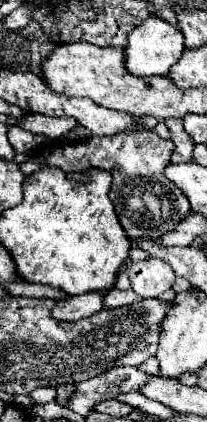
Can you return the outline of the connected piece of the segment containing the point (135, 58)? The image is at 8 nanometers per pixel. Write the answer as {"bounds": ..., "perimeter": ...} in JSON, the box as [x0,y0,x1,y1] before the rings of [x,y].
{"bounds":[124,17,184,77],"perimeter":[[[148,17],[142,25],[138,25],[130,35],[128,35],[128,45],[124,47],[124,63],[126,71],[136,75],[136,77],[164,77],[168,75],[170,67],[182,57],[184,53],[184,37],[182,33],[166,23],[164,19],[158,17]]]}

